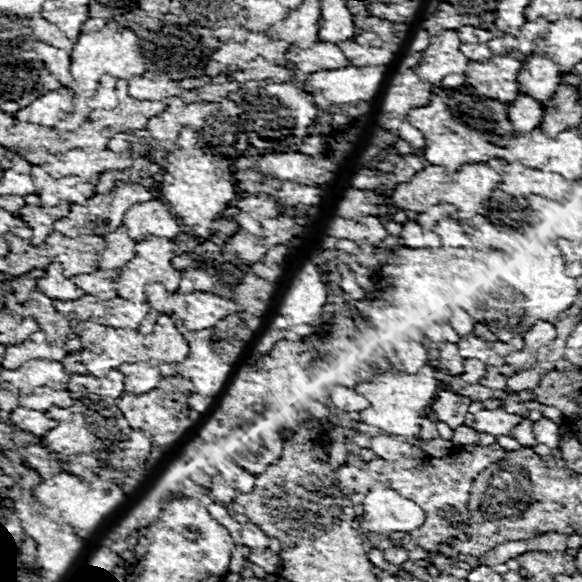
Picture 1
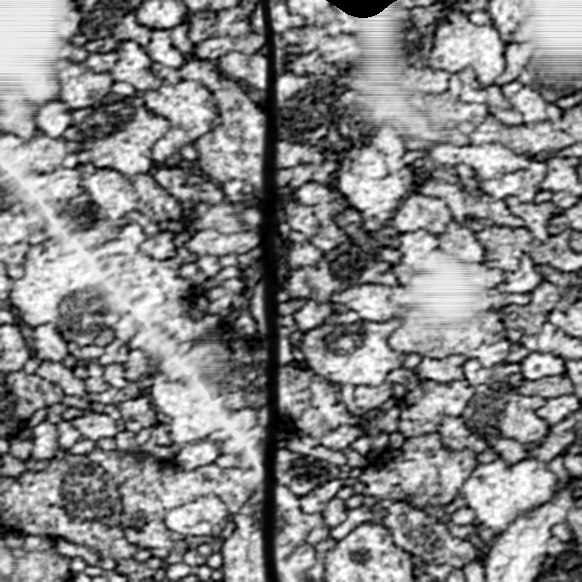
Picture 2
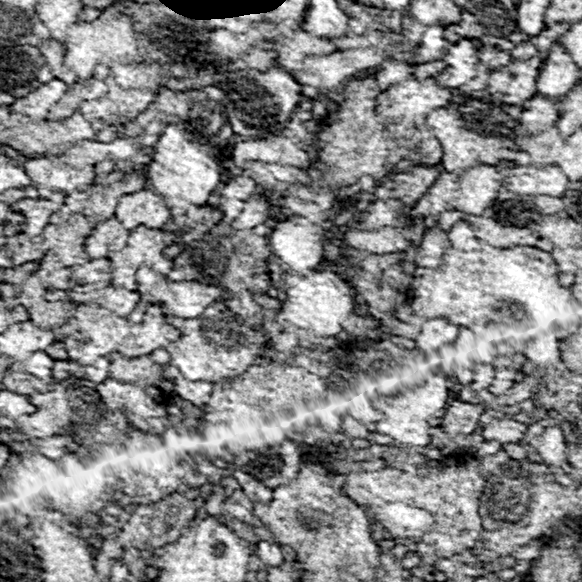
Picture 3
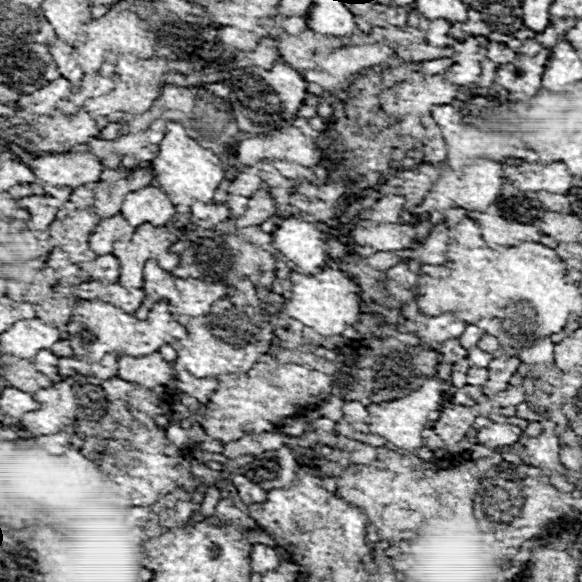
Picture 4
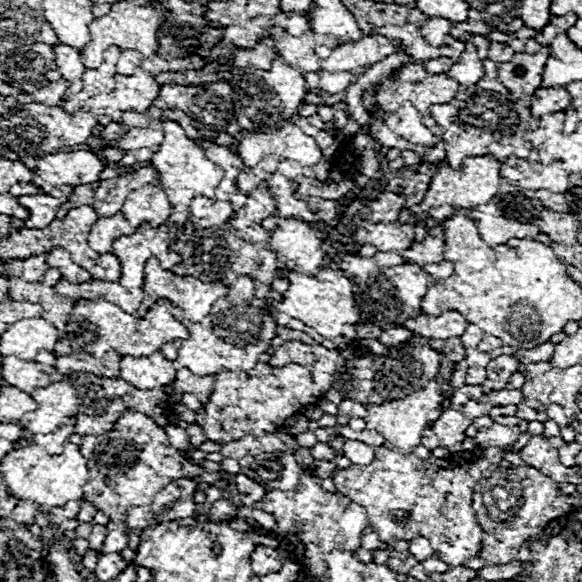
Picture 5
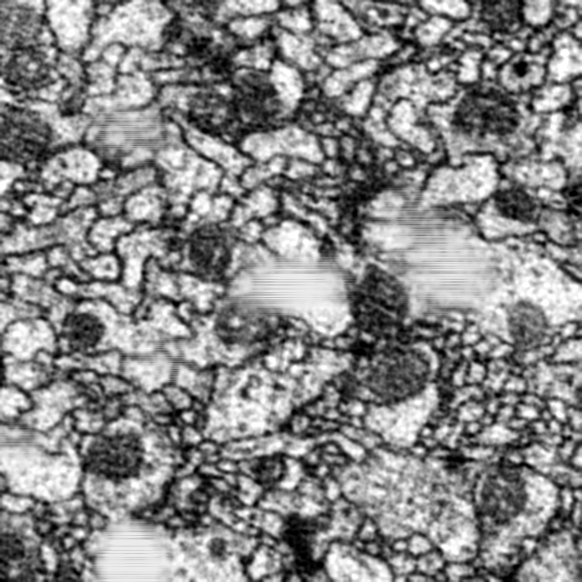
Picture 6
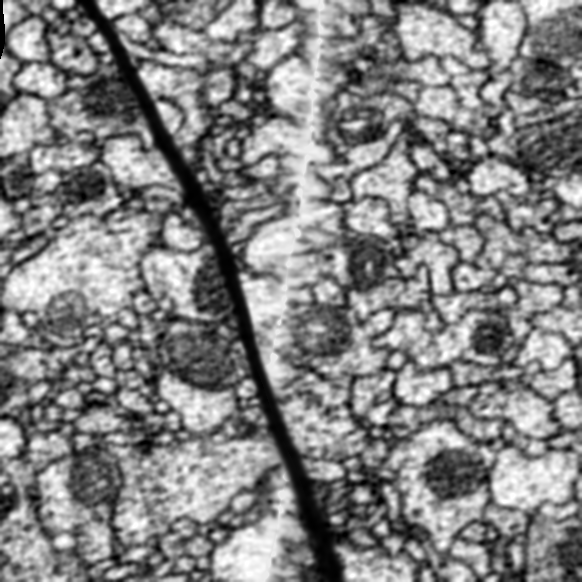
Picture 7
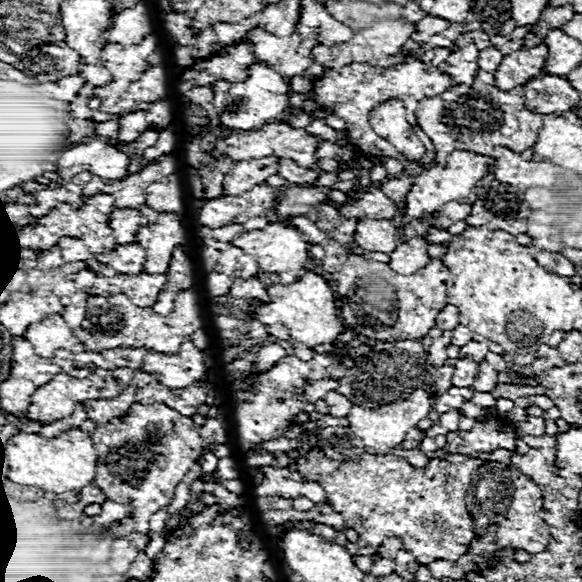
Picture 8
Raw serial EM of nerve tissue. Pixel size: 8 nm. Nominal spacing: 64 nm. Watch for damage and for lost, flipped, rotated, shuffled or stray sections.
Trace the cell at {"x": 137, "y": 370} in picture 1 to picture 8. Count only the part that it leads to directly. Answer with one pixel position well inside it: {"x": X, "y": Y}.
{"x": 177, "y": 371}

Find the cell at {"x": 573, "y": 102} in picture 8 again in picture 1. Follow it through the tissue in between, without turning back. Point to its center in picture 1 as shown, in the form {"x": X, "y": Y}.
{"x": 526, "y": 114}

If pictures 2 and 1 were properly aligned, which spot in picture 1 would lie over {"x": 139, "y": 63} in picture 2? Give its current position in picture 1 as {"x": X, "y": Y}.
{"x": 437, "y": 52}

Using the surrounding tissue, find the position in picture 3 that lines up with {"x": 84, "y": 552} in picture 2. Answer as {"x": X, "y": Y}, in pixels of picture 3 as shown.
{"x": 514, "y": 556}

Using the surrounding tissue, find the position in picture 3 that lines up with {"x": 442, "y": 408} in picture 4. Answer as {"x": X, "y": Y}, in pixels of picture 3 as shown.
{"x": 447, "y": 406}

